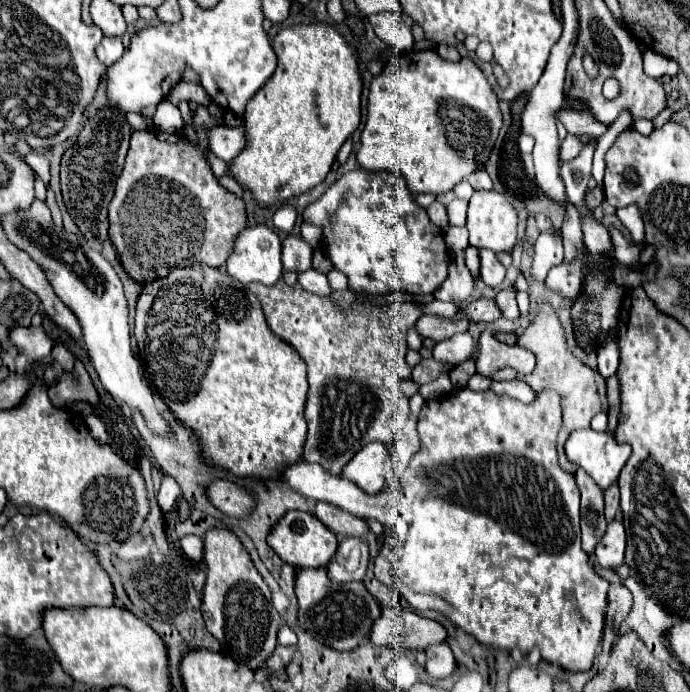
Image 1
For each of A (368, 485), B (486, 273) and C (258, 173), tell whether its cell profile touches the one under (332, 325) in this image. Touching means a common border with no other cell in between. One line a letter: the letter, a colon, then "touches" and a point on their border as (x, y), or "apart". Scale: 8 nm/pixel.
A: touches (359, 451)
B: apart
C: apart

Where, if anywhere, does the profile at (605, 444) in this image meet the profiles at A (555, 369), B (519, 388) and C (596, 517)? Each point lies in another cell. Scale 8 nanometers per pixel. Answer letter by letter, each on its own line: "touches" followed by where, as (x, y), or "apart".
A: touches (566, 441)
B: apart
C: touches (591, 479)

